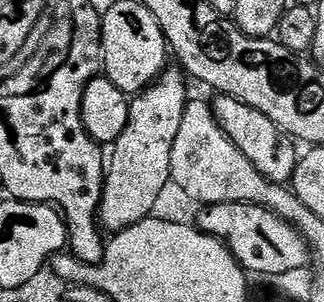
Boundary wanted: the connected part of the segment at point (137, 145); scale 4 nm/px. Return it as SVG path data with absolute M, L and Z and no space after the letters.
M175 71L161 72L160 77L149 88L131 97L128 125L126 130L122 130L122 138L111 145L110 155L106 160L104 193L100 199L98 217L105 233L115 234L126 230L131 224L149 219L158 194L164 189L166 182L172 179L171 155L174 140L190 99L189 81L185 73Z

